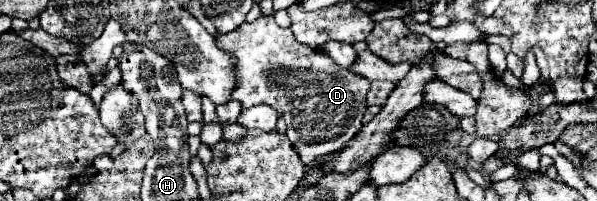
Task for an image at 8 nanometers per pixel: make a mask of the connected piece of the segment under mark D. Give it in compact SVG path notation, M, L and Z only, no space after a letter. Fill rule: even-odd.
M260 16L254 22L244 22L234 32L222 36L218 34L218 46L236 56L236 78L238 88L232 98L242 102L242 108L250 108L256 104L270 104L276 110L284 112L284 120L288 124L288 138L296 148L300 160L306 166L314 166L320 156L340 152L362 127L362 118L366 111L366 95L370 90L370 82L362 76L354 76L354 72L338 68L324 52L312 50L310 46L298 44L290 28L280 28L274 22L274 16Z

